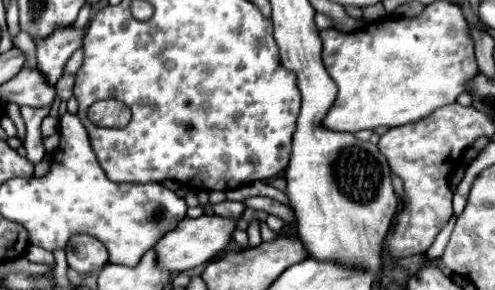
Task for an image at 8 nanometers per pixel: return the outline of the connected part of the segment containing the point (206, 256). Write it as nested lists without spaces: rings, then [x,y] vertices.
[[[202,215],[198,219],[182,219],[178,223],[178,227],[174,231],[170,231],[168,235],[164,235],[156,245],[156,261],[160,269],[166,269],[170,273],[180,273],[180,271],[188,271],[194,269],[202,263],[212,261],[218,253],[224,251],[224,247],[228,245],[228,241],[232,239],[232,231],[236,229],[236,221],[232,219],[222,219],[218,215]]]

